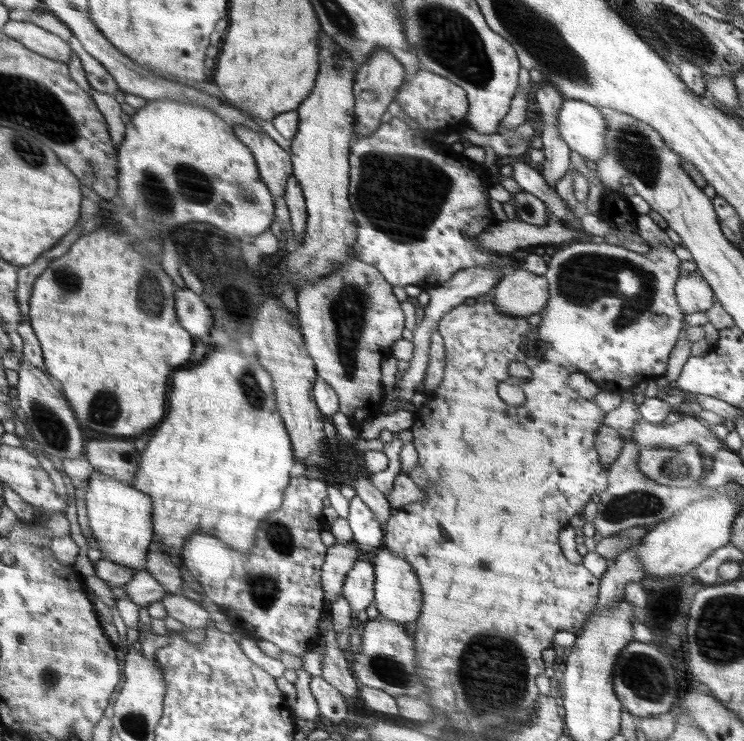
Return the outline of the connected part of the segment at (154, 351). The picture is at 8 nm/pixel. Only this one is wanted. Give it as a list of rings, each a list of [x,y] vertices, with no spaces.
[[[100,228],[90,236],[82,236],[62,258],[56,258],[48,264],[48,268],[34,284],[29,298],[29,310],[31,326],[41,345],[45,372],[54,376],[62,384],[63,395],[74,411],[85,443],[93,440],[117,440],[117,436],[140,436],[148,428],[156,426],[162,420],[164,404],[166,404],[168,376],[192,356],[190,352],[194,348],[194,340],[192,340],[191,334],[184,332],[184,328],[176,320],[174,298],[172,298],[172,280],[164,274],[164,270],[160,266],[154,266],[154,262],[148,260],[148,256],[132,250],[132,246],[128,246],[128,244],[122,244],[118,240],[116,228]]]

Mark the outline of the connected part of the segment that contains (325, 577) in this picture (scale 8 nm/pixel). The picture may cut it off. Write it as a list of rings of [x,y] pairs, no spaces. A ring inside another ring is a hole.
[[[337,542],[330,546],[321,571],[326,600],[333,603],[340,594],[343,594],[344,581],[357,559],[358,546],[354,542]]]

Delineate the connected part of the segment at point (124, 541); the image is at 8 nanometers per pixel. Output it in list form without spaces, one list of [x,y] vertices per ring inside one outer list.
[[[94,471],[88,480],[85,498],[88,528],[93,542],[98,543],[101,558],[132,570],[145,570],[146,555],[154,533],[152,498],[112,476]]]

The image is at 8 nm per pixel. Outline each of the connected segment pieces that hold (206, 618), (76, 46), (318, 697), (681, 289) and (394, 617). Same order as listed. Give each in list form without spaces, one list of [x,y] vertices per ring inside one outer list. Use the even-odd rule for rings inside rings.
[[[167,594],[161,603],[166,609],[167,616],[176,618],[178,622],[182,622],[186,628],[206,628],[211,622],[211,614],[208,613],[202,605],[198,605],[196,601],[188,599],[183,594]]]
[[[72,35],[67,43],[70,45],[70,49],[80,57],[89,85],[100,92],[113,94],[117,89],[116,81],[102,66],[102,63],[98,62],[90,53],[84,50],[84,47],[76,36]]]
[[[311,677],[311,694],[318,704],[319,715],[326,717],[332,723],[339,724],[347,719],[351,708],[338,689],[322,677]]]
[[[690,272],[678,280],[677,301],[686,314],[707,311],[714,304],[714,295],[713,289],[700,272]]]
[[[382,547],[374,556],[372,563],[376,568],[375,605],[381,612],[382,619],[388,619],[402,625],[418,619],[420,606],[422,606],[422,592],[420,592],[418,576],[413,565],[404,557],[399,557]]]

